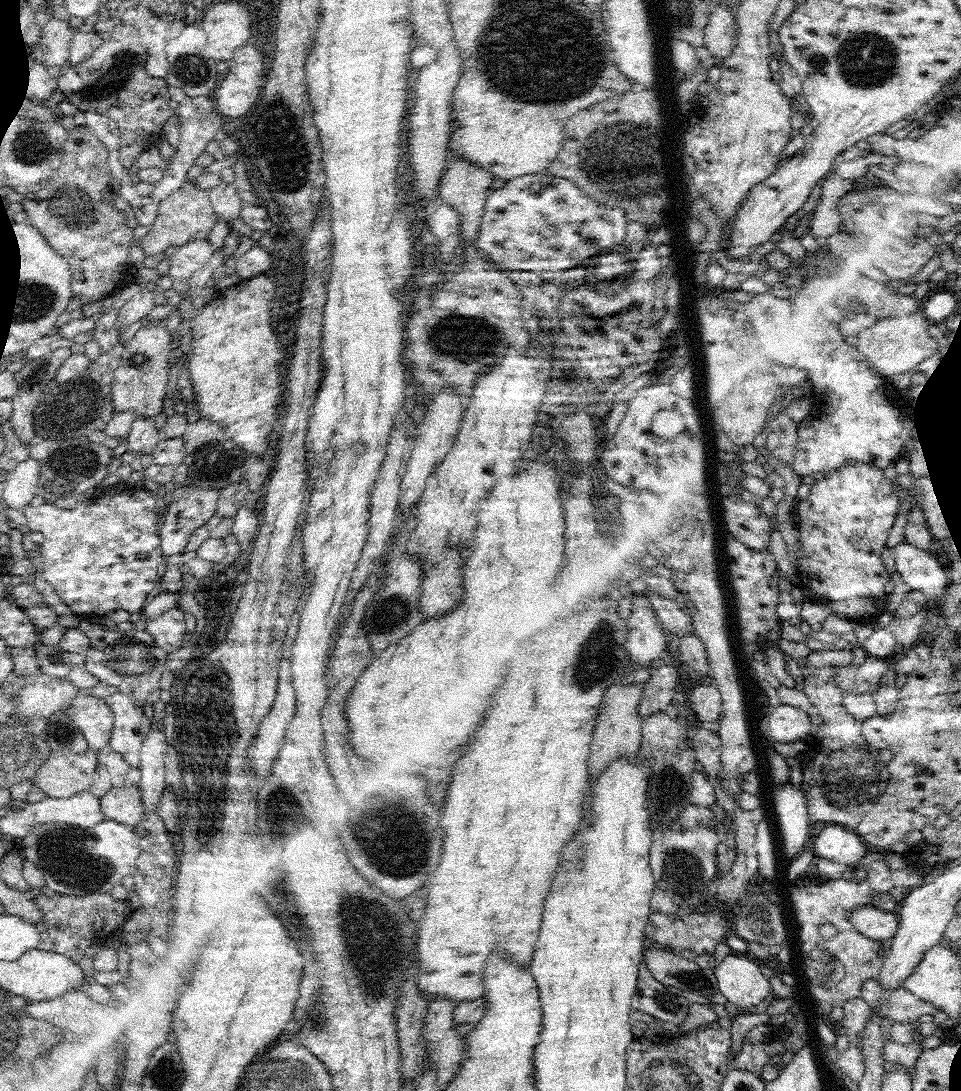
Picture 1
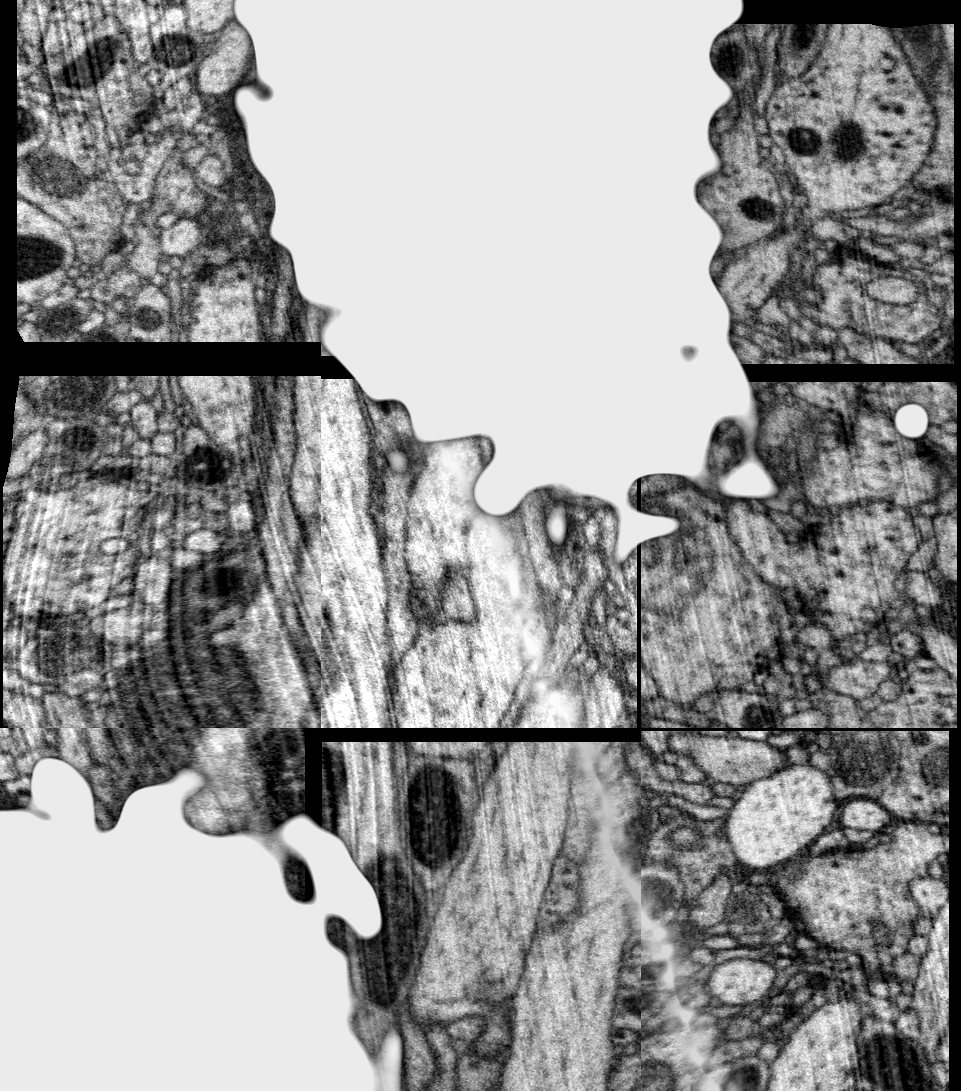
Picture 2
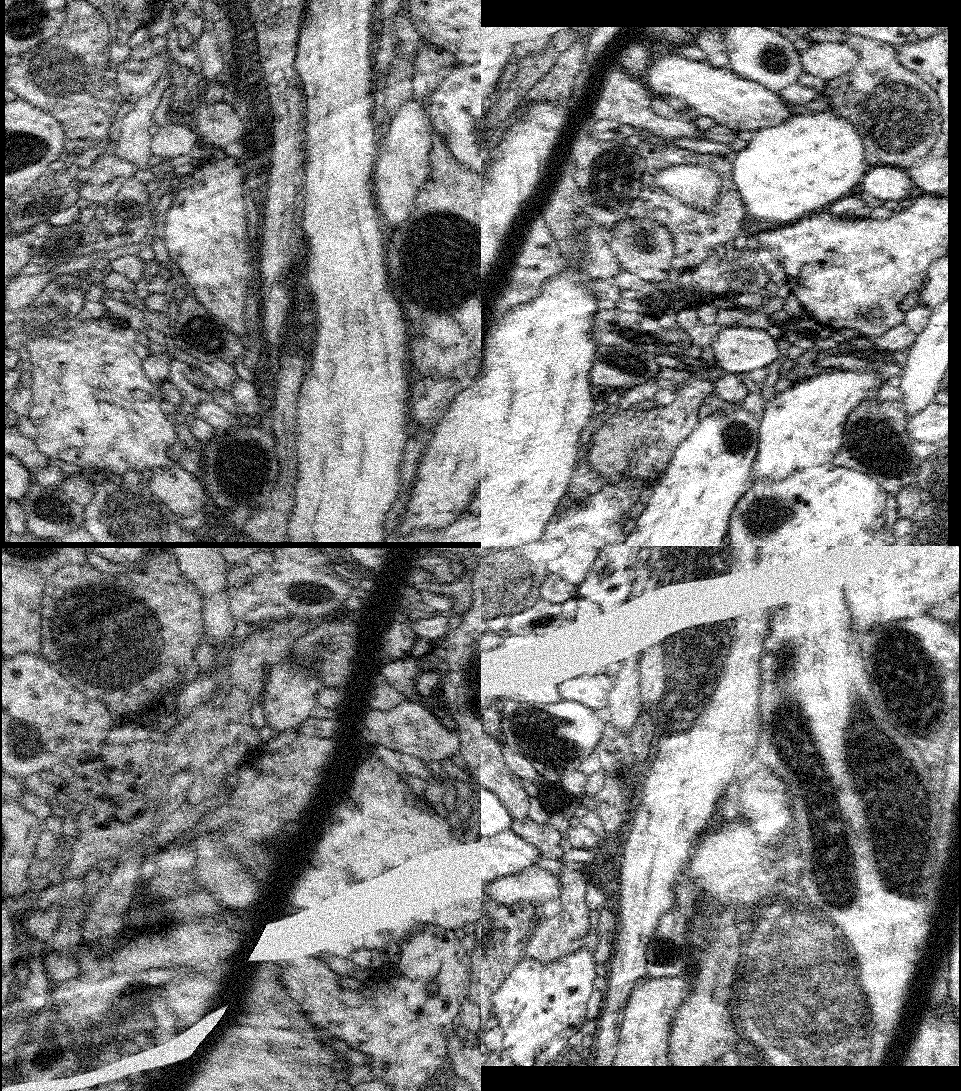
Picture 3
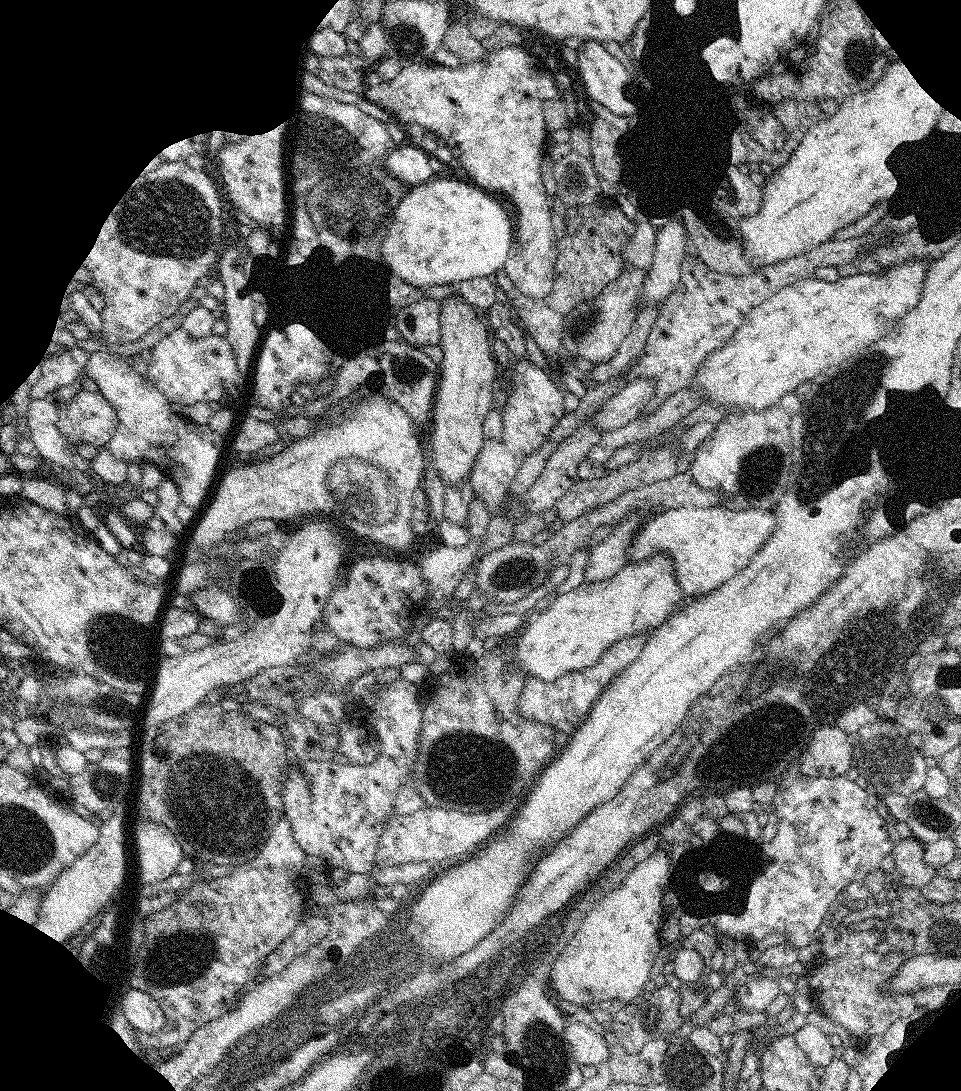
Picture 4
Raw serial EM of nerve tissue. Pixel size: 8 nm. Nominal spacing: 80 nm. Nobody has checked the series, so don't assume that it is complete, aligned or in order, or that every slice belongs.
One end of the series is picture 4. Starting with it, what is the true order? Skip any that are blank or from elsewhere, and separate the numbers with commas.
4, 3, 2, 1

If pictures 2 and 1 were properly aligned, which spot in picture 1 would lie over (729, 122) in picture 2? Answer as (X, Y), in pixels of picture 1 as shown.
(737, 46)

